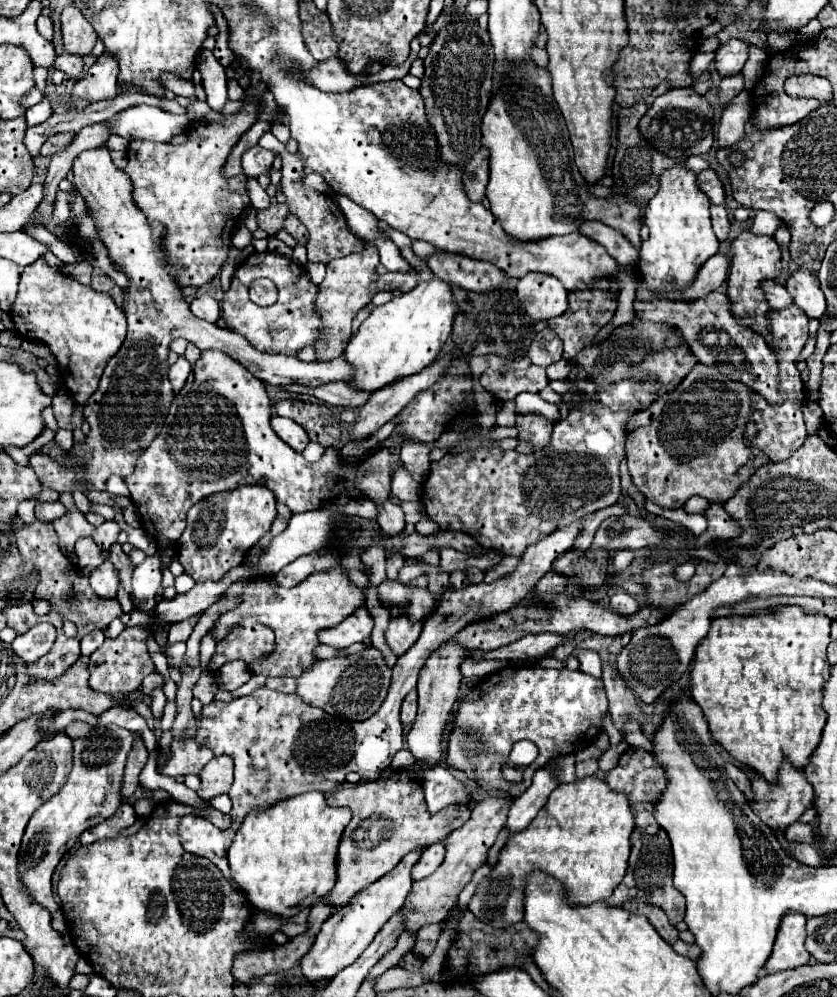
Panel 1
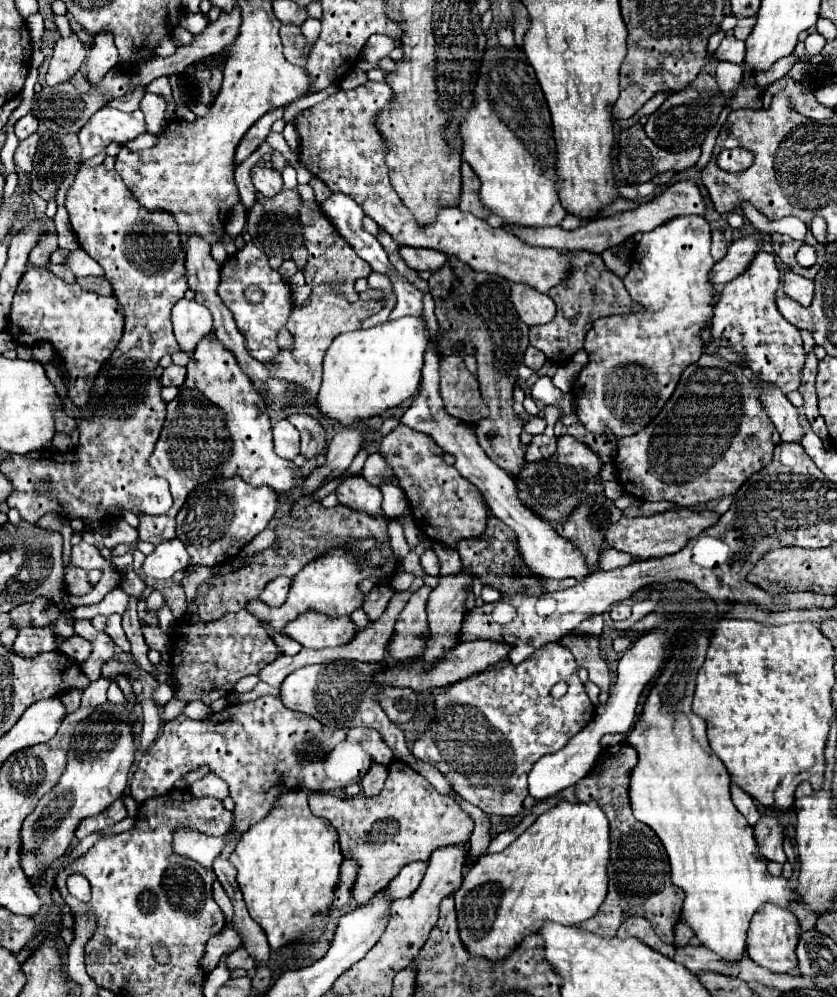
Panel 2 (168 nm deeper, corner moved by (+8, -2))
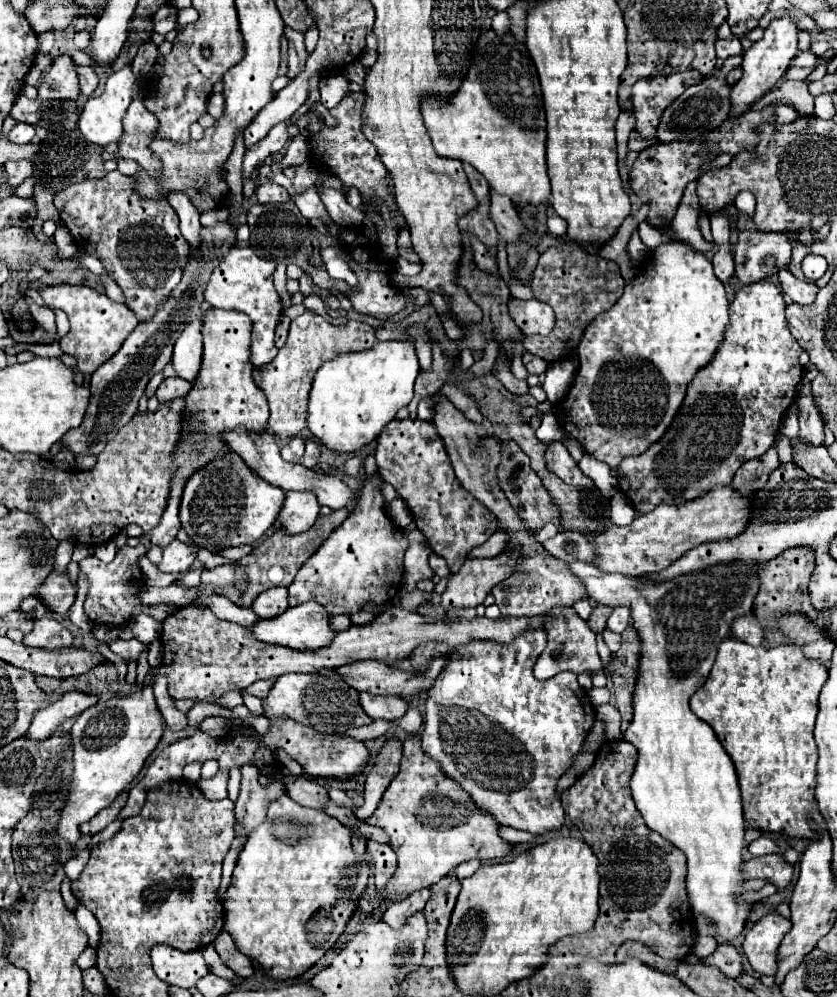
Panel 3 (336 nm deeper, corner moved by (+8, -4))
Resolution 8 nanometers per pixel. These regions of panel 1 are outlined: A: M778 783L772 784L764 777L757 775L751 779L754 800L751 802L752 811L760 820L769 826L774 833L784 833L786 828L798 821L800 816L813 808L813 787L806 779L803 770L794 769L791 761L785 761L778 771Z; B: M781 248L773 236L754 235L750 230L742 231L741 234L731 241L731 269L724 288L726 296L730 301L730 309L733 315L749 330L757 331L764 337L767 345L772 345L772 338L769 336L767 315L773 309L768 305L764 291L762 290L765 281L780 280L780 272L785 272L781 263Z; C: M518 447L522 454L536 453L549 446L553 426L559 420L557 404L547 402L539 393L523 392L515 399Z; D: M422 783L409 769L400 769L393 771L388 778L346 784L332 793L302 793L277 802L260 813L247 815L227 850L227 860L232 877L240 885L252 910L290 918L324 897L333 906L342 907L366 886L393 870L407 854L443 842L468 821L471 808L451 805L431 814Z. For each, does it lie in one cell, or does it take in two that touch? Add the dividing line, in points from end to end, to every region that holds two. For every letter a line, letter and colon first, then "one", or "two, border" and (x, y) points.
A: one
B: one
C: two, border (518, 415), (535, 412), (554, 421)
D: two, border (325, 793), (327, 802), (345, 806), (351, 812), (339, 839), (336, 879), (326, 897)

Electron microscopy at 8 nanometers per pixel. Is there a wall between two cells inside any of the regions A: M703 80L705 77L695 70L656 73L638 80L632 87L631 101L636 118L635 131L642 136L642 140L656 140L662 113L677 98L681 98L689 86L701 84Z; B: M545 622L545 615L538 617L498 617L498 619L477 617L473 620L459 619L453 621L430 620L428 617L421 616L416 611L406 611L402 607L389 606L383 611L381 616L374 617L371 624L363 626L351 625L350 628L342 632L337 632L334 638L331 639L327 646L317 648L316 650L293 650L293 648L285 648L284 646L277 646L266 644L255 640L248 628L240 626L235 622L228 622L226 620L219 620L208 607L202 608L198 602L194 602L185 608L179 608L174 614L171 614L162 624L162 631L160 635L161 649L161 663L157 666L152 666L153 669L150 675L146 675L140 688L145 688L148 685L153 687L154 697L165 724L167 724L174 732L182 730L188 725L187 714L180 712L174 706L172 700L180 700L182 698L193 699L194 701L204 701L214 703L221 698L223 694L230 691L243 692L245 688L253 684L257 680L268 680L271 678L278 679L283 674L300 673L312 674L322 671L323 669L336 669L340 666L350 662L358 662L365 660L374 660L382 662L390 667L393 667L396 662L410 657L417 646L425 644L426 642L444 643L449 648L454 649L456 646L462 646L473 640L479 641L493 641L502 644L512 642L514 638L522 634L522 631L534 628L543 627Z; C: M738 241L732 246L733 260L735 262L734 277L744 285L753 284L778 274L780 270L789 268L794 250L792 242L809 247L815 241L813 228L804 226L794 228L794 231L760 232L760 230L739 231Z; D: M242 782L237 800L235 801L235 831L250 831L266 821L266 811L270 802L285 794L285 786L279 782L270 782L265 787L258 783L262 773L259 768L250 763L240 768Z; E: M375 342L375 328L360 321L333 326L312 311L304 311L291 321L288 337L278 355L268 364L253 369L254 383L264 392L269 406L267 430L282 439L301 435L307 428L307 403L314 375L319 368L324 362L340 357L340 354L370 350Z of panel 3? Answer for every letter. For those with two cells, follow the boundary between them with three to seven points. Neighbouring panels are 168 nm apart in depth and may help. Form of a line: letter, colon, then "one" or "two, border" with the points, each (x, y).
A: one
B: two, border (151, 685), (163, 676), (166, 681), (166, 692), (173, 698)
C: one
D: one
E: one

